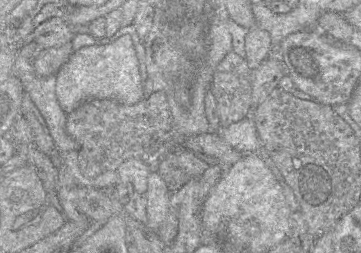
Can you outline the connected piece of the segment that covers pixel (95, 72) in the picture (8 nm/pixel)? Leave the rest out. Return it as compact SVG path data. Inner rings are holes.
M123 35L106 45L86 46L70 56L56 74L56 96L62 109L69 113L91 99L110 99L133 105L144 98L139 62L130 35Z

